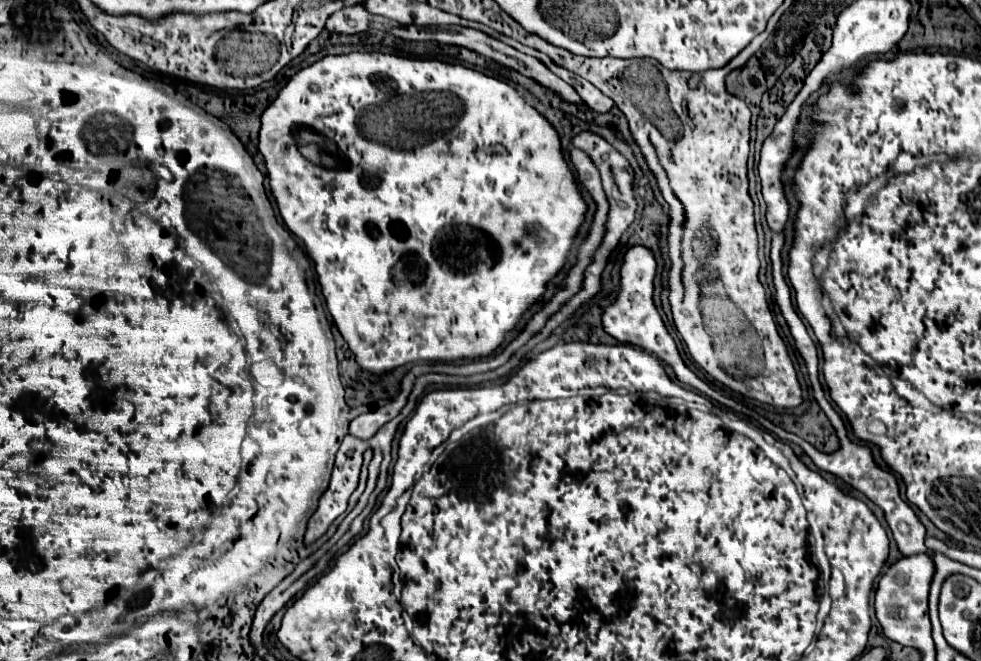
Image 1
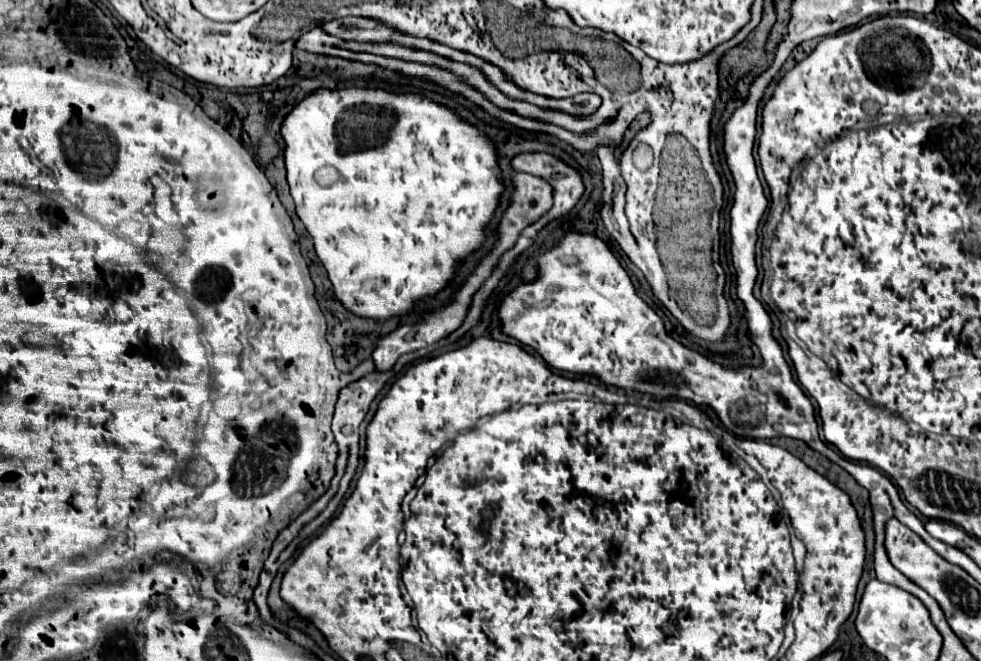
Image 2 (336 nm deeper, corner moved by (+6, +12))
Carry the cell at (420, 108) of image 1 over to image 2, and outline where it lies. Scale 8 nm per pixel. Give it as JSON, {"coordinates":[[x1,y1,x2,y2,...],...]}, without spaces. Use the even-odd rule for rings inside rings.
{"coordinates":[[346,86,340,90,318,88,316,92,308,94,302,102,298,102,292,108,292,112,282,120,280,134,284,140,286,178,288,178,290,194,296,204,296,214,314,240,314,248,318,250,316,254,318,254,320,262,324,264,324,268,328,270,335,297,348,312,352,312,360,318,374,320,374,322,390,320,394,316,406,316,406,314,414,312,414,308,424,298,434,298,438,292,442,292,456,278,462,260,472,256,476,250,480,250,484,246,484,242,488,240,486,228,498,210,500,196,504,192,504,184,502,184,502,180,498,180,500,174,496,174,496,160,500,160,500,156,498,156,496,148,492,148,492,140,488,140,488,136,484,136,484,130,466,122,452,108,432,102,420,94,398,94,398,92,392,92,386,88,364,88,364,86],[316,164,336,166,340,172,340,180,328,188,320,188,314,182]]}

